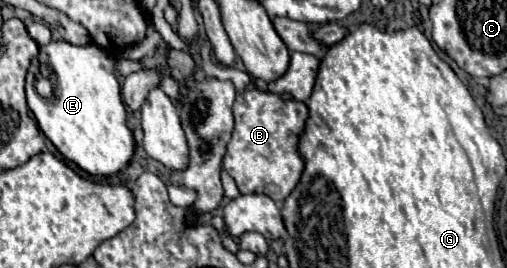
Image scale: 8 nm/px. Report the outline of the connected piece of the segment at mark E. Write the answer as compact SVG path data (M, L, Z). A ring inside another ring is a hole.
M60 39L40 45L40 53L26 73L26 99L38 127L66 159L74 161L90 175L118 173L128 165L134 151L134 137L126 127L126 109L114 65L116 59L96 43L80 47ZM40 77L50 79L50 97L42 97L36 91L36 81Z

